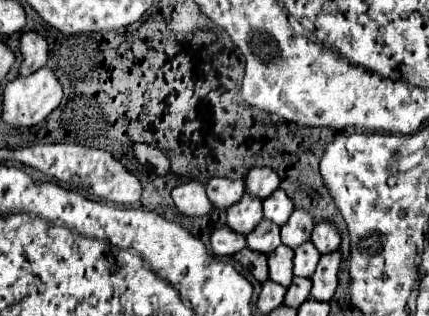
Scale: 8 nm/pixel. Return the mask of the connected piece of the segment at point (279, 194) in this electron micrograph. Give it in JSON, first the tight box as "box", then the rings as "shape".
{"box":[263,189,293,225],"shape":[[[277,189],[271,197],[267,197],[263,201],[263,213],[265,213],[265,219],[273,221],[275,225],[285,225],[285,221],[291,217],[293,213],[293,203],[291,199],[285,195],[283,189]]]}

